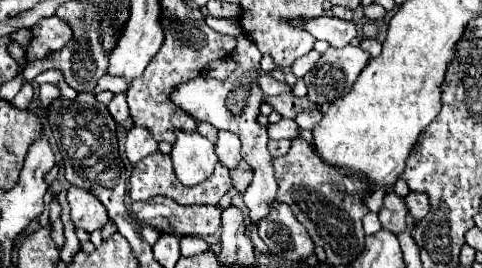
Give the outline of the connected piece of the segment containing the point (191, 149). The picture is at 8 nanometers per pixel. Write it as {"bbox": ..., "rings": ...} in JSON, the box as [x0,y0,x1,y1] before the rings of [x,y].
{"bbox":[171,130,219,186],"rings":[[[179,130],[175,136],[177,140],[173,144],[171,158],[179,182],[185,186],[201,184],[213,174],[213,168],[219,160],[215,154],[215,146],[197,130],[195,132]]]}

